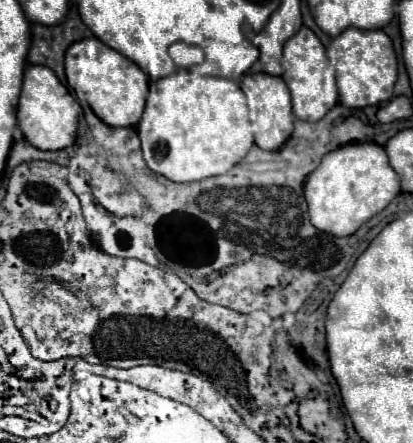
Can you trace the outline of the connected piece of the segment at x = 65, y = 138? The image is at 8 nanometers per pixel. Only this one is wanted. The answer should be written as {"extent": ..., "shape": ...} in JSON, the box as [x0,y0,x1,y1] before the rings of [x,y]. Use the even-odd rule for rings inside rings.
{"extent":[17,66,82,150],"shape":[[[27,66],[23,76],[23,90],[17,106],[17,122],[27,138],[39,150],[61,150],[75,143],[78,118],[82,109],[78,102],[69,94],[69,90],[59,82],[51,68]]]}

